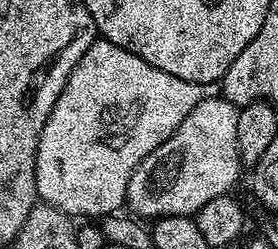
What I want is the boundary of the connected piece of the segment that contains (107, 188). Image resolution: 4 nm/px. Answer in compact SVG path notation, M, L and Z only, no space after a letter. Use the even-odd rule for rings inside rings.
M95 39L80 62L76 62L64 90L60 90L60 98L56 98L56 106L52 106L52 114L48 114L48 122L44 122L44 130L40 130L36 146L39 201L51 204L71 218L105 218L121 213L126 204L128 182L136 166L178 129L180 122L196 110L201 100L217 96L219 92L218 84L184 82L184 78L156 70L156 66L144 62L144 58L136 58L136 54L112 42Z

